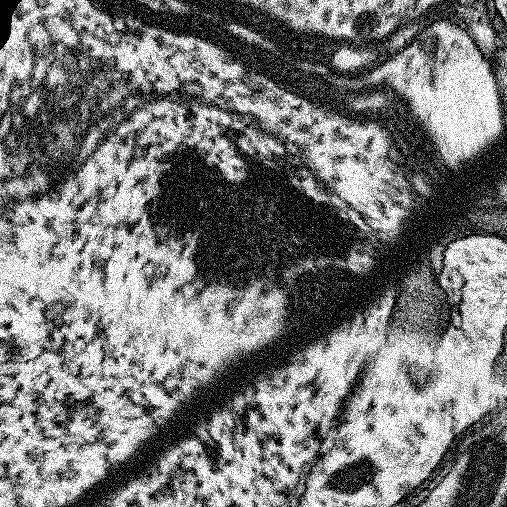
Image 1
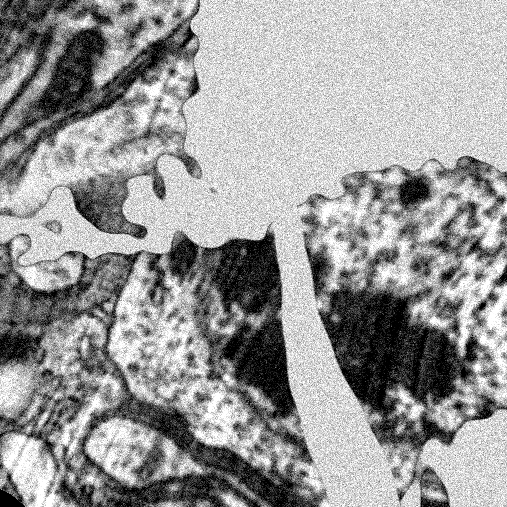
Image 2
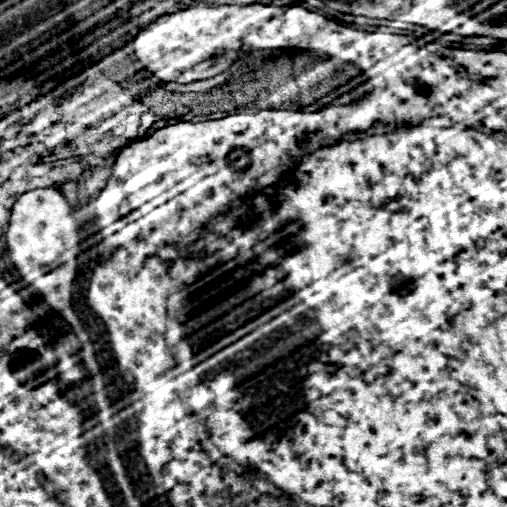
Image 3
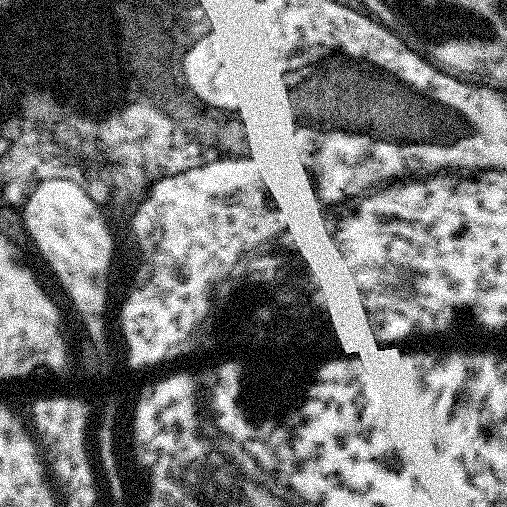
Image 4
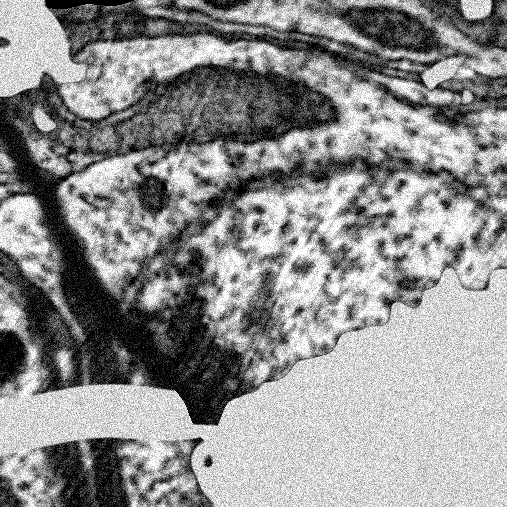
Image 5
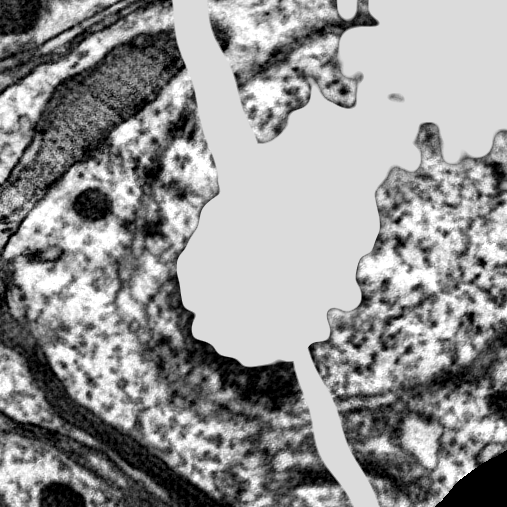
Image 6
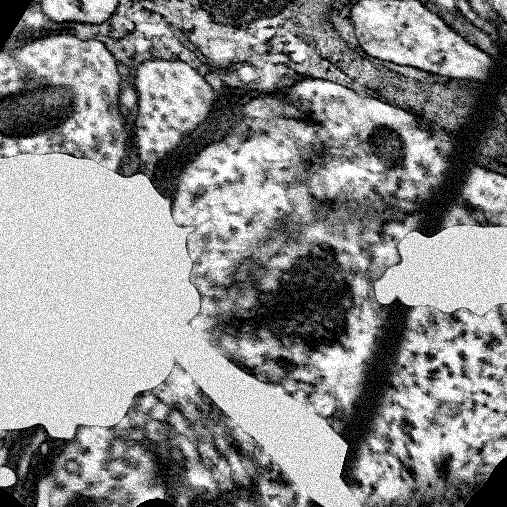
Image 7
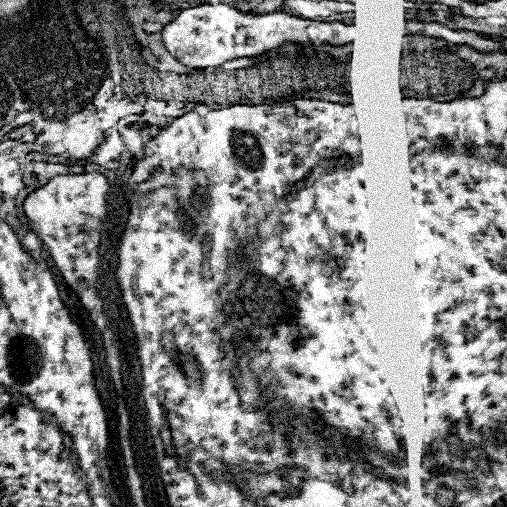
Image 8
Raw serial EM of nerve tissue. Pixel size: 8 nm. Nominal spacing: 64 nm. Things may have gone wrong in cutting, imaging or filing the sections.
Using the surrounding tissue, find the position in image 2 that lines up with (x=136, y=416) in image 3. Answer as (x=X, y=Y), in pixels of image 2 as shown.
(x=313, y=498)

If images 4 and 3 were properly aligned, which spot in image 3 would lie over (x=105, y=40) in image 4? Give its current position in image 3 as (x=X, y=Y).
(x=64, y=28)

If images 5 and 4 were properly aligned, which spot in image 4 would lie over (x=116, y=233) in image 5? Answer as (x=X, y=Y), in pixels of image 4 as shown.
(x=236, y=231)

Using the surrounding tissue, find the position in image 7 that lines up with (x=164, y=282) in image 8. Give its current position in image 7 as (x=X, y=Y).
(x=233, y=207)

